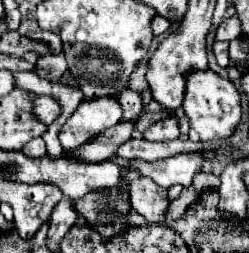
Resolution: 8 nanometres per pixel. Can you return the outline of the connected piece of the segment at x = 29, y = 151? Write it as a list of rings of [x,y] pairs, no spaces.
[[[35,138],[35,140],[31,140],[31,142],[27,142],[25,146],[23,146],[23,150],[21,150],[25,156],[31,156],[31,158],[41,158],[41,156],[45,156],[45,142],[43,142],[43,138]]]

